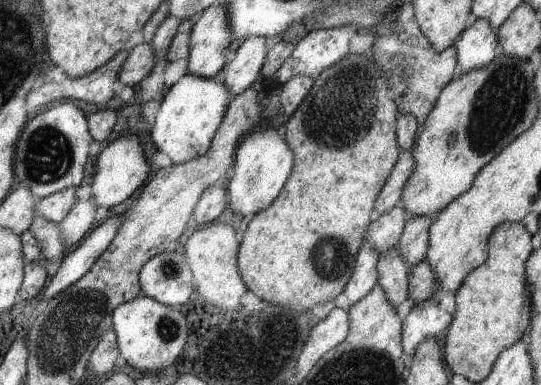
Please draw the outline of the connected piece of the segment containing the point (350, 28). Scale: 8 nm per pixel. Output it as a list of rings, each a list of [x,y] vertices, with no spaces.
[[[353,24],[346,26],[337,26],[334,28],[319,28],[311,30],[306,36],[303,36],[295,49],[292,56],[275,72],[274,79],[281,85],[289,82],[296,75],[304,75],[313,79],[317,79],[322,71],[329,70],[335,63],[339,63],[346,58],[349,53],[349,41],[351,37],[359,32],[359,29]]]

